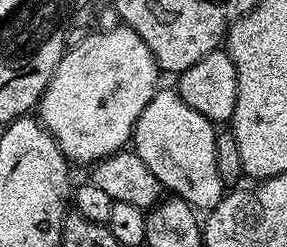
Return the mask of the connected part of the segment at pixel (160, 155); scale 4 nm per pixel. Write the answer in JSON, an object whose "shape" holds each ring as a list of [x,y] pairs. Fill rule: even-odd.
{"shape":[[[161,88],[147,108],[143,108],[133,129],[131,146],[170,195],[181,198],[198,212],[208,212],[215,209],[223,197],[223,185],[216,168],[217,135],[214,123],[199,116],[191,104],[177,95],[176,89]]]}

